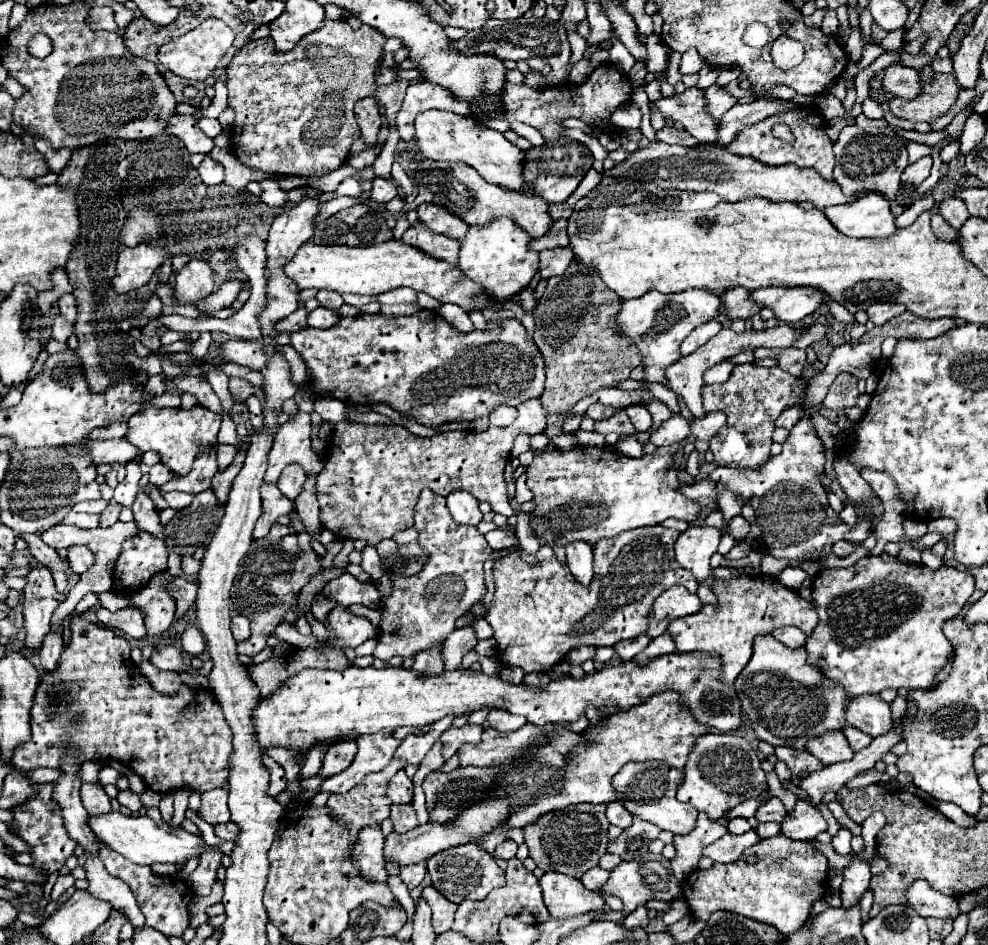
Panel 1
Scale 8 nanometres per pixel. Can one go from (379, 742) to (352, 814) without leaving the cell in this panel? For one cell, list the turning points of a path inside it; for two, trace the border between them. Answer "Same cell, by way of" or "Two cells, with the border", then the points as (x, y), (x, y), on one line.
Two cells, with the border (332, 794), (348, 794), (350, 789), (359, 785), (370, 773), (382, 771), (393, 758)

